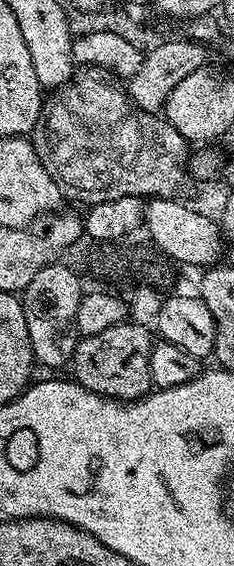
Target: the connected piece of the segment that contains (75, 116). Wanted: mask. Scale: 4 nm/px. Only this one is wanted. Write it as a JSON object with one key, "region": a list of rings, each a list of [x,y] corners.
{"region":[[[73,79],[67,85],[51,90],[30,140],[42,167],[50,171],[61,194],[67,200],[69,197],[72,201],[81,201],[84,207],[123,197],[176,197],[179,189],[190,181],[190,142],[165,116],[135,108],[127,92],[108,81]]]}

